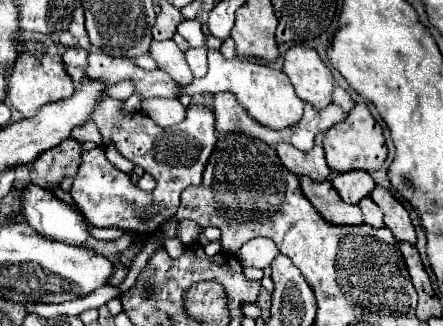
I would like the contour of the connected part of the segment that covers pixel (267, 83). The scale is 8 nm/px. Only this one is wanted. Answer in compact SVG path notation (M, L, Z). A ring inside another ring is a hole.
M185 19L177 27L179 33L190 45L190 47L205 46L208 50L208 72L203 78L195 78L189 86L183 88L183 94L217 94L217 92L231 92L239 104L245 108L245 112L249 116L253 116L253 120L257 120L259 124L273 128L273 130L283 130L289 128L293 124L297 124L303 116L303 102L301 98L295 94L289 78L281 72L281 70L273 70L269 66L245 60L245 58L233 58L233 60L225 60L221 56L221 52L209 49L206 45L205 35L202 32L202 26L195 19Z

